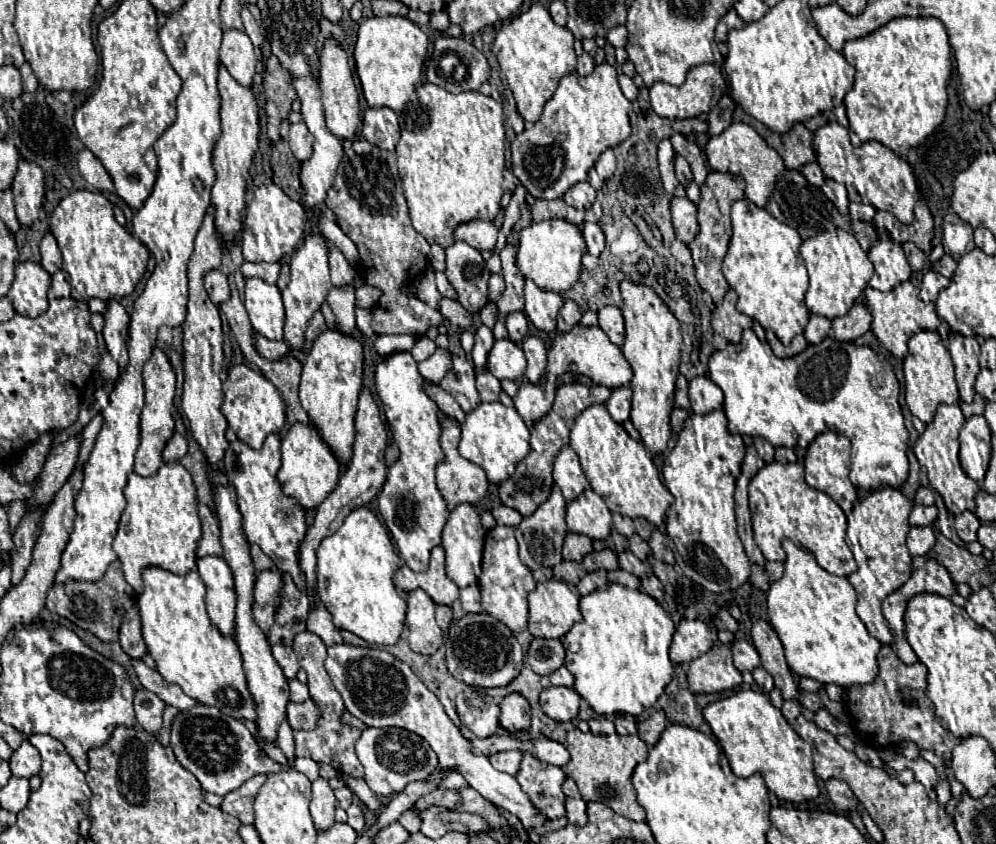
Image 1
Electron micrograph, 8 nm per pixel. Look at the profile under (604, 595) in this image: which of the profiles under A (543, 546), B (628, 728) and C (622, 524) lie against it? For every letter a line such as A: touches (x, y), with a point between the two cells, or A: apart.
A: apart
B: touches (626, 714)
C: apart

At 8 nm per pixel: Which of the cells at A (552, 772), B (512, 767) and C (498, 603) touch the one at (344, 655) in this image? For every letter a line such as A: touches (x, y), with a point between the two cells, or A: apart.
A: touches (529, 799)
B: touches (499, 770)
C: apart

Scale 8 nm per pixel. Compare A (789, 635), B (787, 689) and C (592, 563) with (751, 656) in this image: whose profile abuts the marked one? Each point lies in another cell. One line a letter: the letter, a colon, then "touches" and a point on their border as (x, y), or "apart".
A: apart
B: touches (756, 650)
C: apart

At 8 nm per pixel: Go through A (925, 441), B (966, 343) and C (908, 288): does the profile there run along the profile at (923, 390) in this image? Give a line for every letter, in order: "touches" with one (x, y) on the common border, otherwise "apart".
A: touches (938, 407)
B: touches (953, 369)
C: touches (914, 334)

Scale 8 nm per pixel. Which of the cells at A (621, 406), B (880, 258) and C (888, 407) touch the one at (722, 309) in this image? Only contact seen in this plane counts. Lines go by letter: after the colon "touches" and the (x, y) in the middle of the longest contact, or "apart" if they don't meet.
A: apart
B: apart
C: touches (741, 337)

